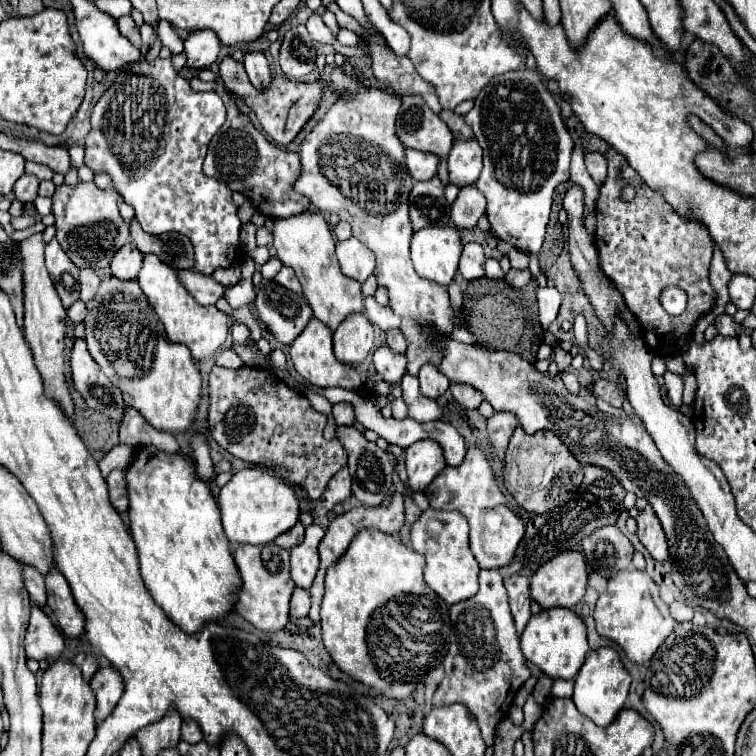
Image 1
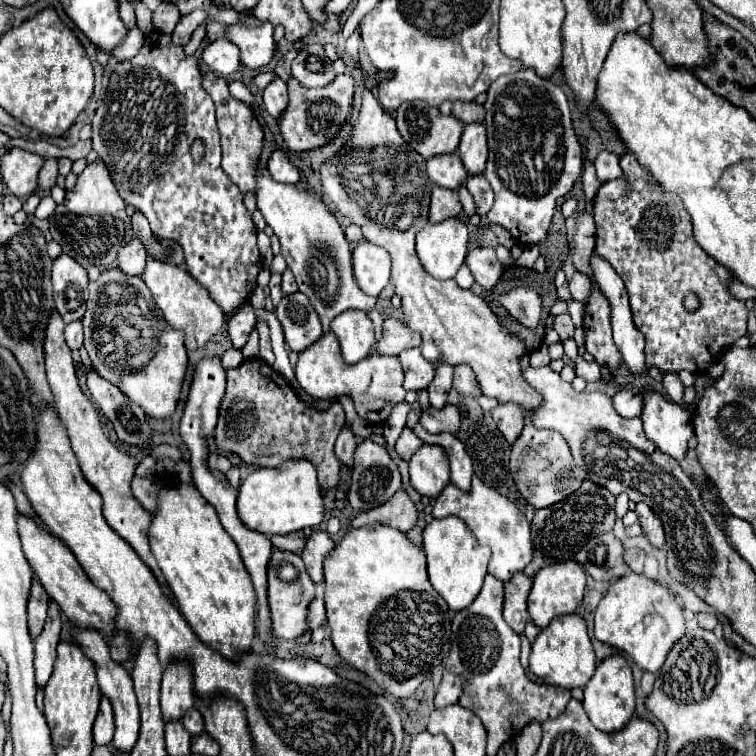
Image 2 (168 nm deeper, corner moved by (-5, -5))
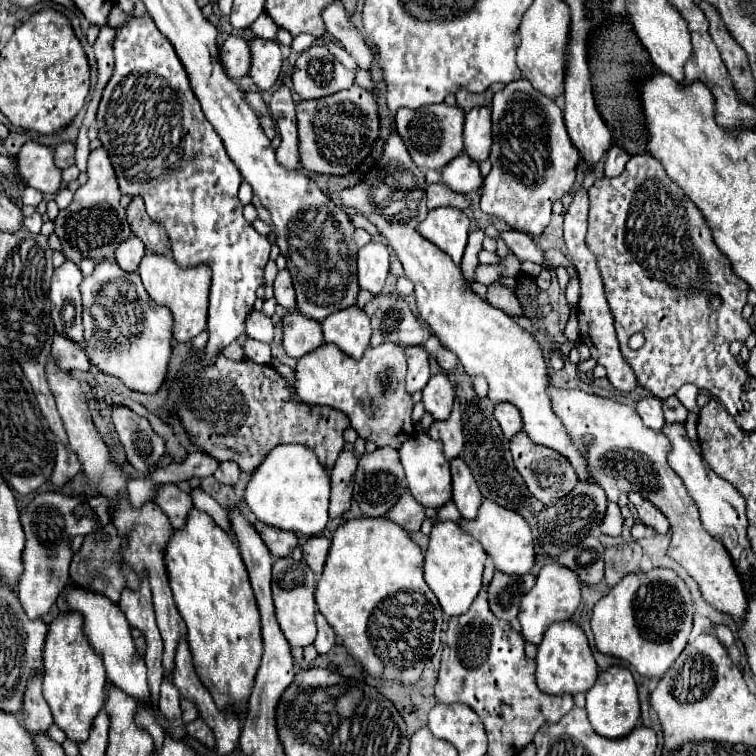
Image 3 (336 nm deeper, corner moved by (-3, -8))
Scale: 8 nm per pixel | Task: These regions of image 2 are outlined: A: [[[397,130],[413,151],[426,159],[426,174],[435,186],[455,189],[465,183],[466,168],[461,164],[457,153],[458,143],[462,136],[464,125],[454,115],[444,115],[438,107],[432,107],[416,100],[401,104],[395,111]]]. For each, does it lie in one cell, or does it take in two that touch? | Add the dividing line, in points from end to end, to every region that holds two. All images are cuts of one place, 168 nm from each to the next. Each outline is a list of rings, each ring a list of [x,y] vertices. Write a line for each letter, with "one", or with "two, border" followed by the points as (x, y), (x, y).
A: two, border (456, 152), (452, 151), (450, 153), (434, 155), (426, 159)

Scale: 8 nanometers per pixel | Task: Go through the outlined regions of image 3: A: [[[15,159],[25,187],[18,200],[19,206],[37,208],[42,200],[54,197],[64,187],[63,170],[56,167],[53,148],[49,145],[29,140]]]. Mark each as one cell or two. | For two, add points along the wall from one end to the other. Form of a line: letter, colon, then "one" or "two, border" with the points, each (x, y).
A: two, border (24, 186), (30, 186), (39, 190), (45, 197)

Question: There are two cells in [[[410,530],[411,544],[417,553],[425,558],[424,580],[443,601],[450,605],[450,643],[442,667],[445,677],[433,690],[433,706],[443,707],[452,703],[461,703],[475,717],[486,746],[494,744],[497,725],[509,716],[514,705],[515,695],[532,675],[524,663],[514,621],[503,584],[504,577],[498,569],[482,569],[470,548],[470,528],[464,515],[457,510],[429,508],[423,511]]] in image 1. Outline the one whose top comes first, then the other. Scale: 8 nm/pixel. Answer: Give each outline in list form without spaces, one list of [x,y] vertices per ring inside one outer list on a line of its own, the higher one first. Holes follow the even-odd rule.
[[[429,508],[412,526],[410,548],[425,558],[425,583],[450,606],[474,597],[479,588],[480,567],[470,548],[470,528],[464,515],[457,510]]]
[[[482,569],[474,597],[450,606],[450,643],[442,667],[445,677],[433,690],[433,706],[461,703],[475,717],[486,746],[494,744],[497,725],[509,716],[515,695],[532,675],[524,663],[514,621],[498,569]]]

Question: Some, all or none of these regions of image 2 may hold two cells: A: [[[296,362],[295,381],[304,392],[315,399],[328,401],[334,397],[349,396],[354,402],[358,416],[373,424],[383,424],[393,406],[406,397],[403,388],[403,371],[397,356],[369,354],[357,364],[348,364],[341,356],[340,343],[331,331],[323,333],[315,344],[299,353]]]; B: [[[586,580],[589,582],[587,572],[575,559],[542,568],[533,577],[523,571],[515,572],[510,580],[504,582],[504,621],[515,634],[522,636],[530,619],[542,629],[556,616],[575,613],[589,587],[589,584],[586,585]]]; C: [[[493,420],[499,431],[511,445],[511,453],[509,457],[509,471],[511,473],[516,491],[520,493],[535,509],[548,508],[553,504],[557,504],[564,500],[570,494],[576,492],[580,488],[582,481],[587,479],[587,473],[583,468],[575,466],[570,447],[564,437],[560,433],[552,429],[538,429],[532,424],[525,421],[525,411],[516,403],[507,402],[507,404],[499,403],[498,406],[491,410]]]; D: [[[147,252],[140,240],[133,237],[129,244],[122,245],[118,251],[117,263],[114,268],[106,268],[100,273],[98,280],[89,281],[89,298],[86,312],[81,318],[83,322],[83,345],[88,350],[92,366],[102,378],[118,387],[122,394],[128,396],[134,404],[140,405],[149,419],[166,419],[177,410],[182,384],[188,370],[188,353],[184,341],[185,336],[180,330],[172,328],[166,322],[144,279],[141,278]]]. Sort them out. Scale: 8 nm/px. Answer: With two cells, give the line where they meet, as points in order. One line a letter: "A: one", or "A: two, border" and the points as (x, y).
A: one
B: two, border (533, 577), (526, 601), (526, 609), (530, 618)
C: two, border (526, 422), (513, 441), (513, 445)
D: two, border (115, 267), (130, 276), (138, 275), (140, 277)

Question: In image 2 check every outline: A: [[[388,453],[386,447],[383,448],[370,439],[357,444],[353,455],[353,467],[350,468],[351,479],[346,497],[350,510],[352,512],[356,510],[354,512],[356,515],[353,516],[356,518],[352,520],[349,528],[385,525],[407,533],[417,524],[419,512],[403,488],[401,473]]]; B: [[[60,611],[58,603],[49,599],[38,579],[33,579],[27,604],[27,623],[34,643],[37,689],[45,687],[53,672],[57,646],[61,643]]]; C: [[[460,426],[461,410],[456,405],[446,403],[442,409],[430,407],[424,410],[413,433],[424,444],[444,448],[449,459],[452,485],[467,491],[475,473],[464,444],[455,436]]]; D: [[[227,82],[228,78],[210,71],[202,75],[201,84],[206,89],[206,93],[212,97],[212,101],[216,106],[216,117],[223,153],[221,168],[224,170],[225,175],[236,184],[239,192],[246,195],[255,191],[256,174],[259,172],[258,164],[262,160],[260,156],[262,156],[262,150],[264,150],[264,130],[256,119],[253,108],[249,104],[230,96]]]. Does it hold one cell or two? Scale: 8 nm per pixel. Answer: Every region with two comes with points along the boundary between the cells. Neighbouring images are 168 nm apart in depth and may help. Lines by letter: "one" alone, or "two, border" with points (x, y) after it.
A: two, border (402, 486), (390, 499), (356, 514)
B: two, border (49, 599), (42, 629), (32, 640)
C: two, border (418, 423), (430, 433), (447, 431), (455, 434)
D: one

